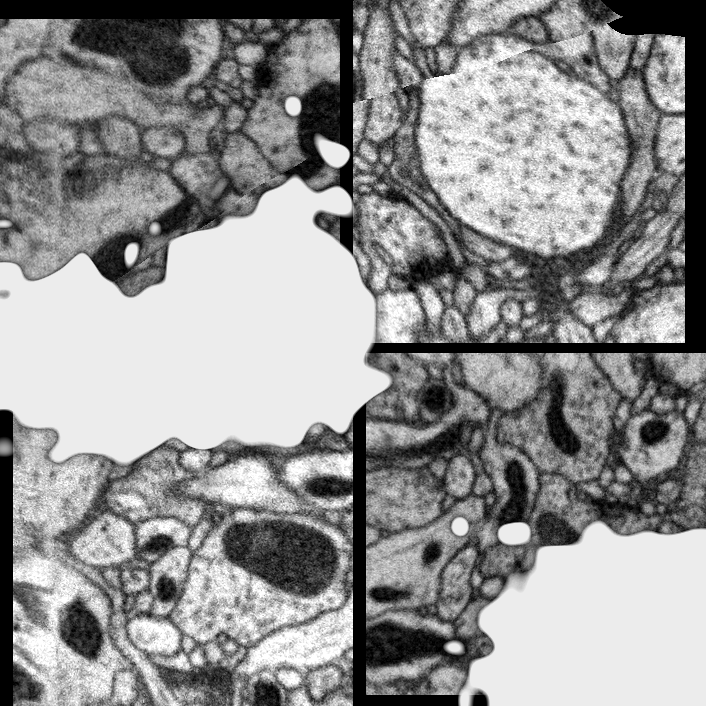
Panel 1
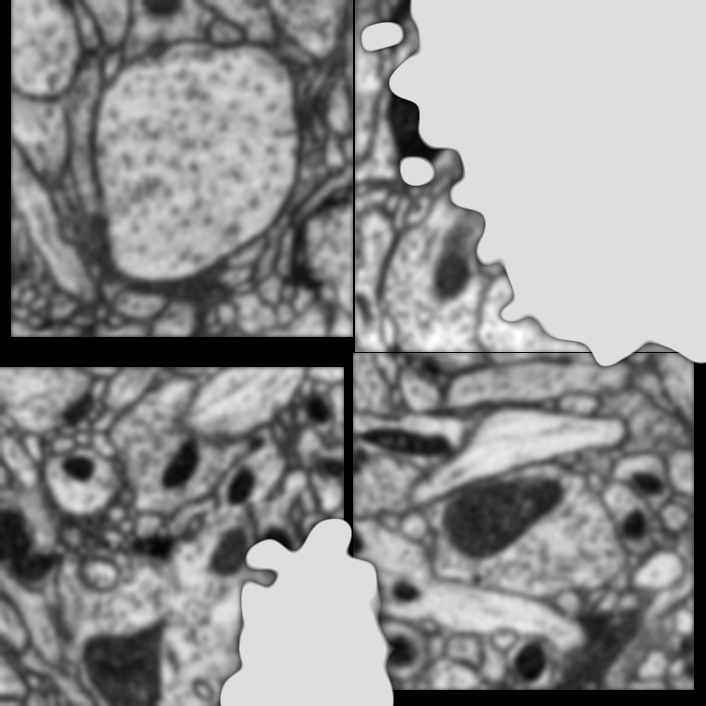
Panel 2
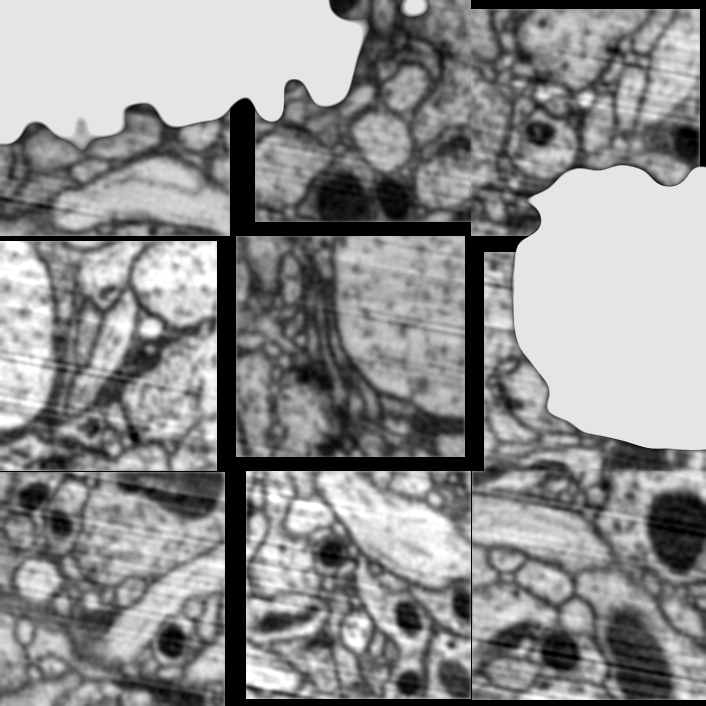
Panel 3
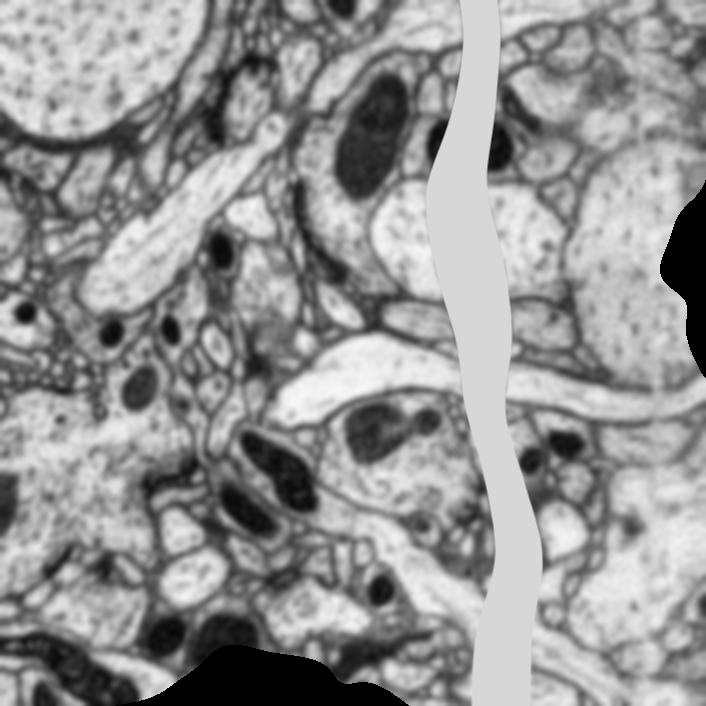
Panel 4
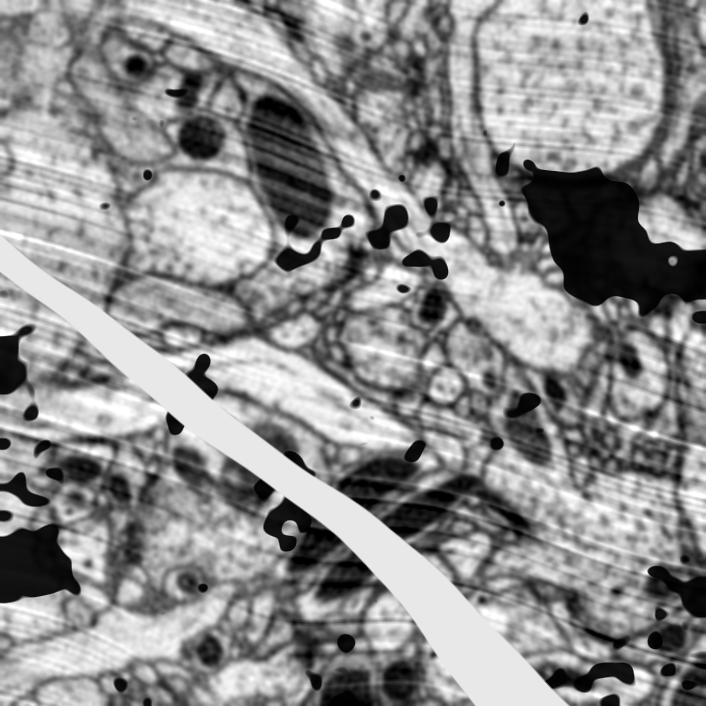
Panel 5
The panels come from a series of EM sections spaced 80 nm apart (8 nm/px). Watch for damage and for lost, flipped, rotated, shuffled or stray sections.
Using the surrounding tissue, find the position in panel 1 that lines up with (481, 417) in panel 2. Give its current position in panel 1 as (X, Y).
(281, 455)

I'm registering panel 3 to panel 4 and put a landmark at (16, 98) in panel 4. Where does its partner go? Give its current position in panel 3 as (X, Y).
(35, 395)

